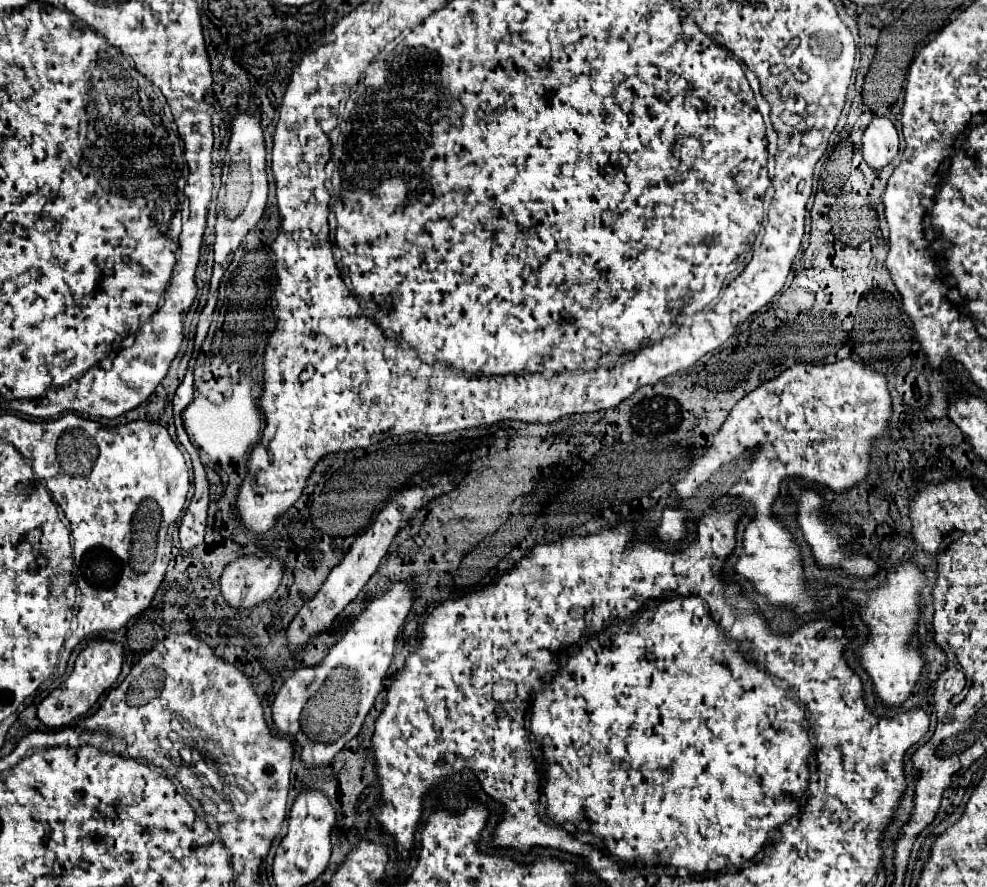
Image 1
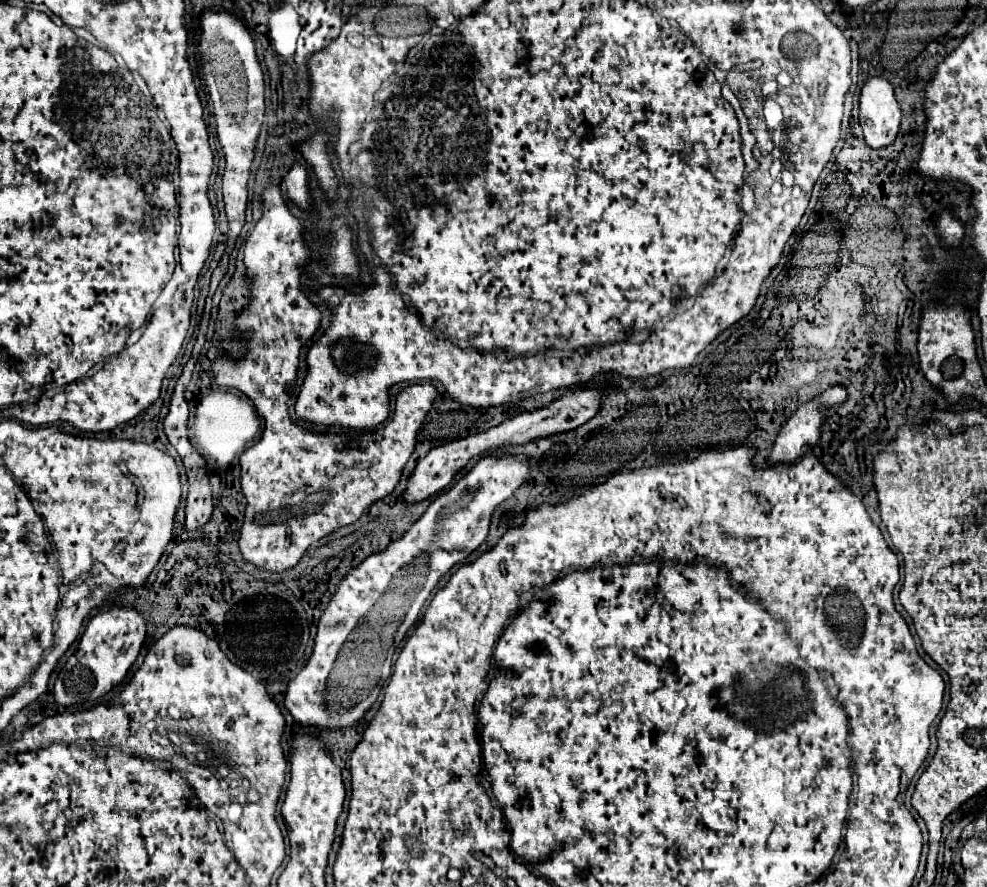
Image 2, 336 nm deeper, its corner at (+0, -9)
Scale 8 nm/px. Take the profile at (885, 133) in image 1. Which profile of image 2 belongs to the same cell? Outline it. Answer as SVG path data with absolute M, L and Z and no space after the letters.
M885 76L865 80L859 96L859 124L871 148L891 144L899 132L901 108L895 100L893 86Z

